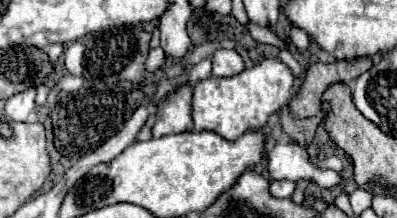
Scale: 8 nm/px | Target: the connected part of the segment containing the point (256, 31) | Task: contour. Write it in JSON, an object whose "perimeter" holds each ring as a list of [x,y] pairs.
{"perimeter":[[[249,24],[249,34],[257,40],[257,42],[263,42],[263,44],[273,44],[273,46],[279,46],[277,44],[277,36],[269,30],[269,28],[261,28],[261,26],[257,26],[257,24]]]}

